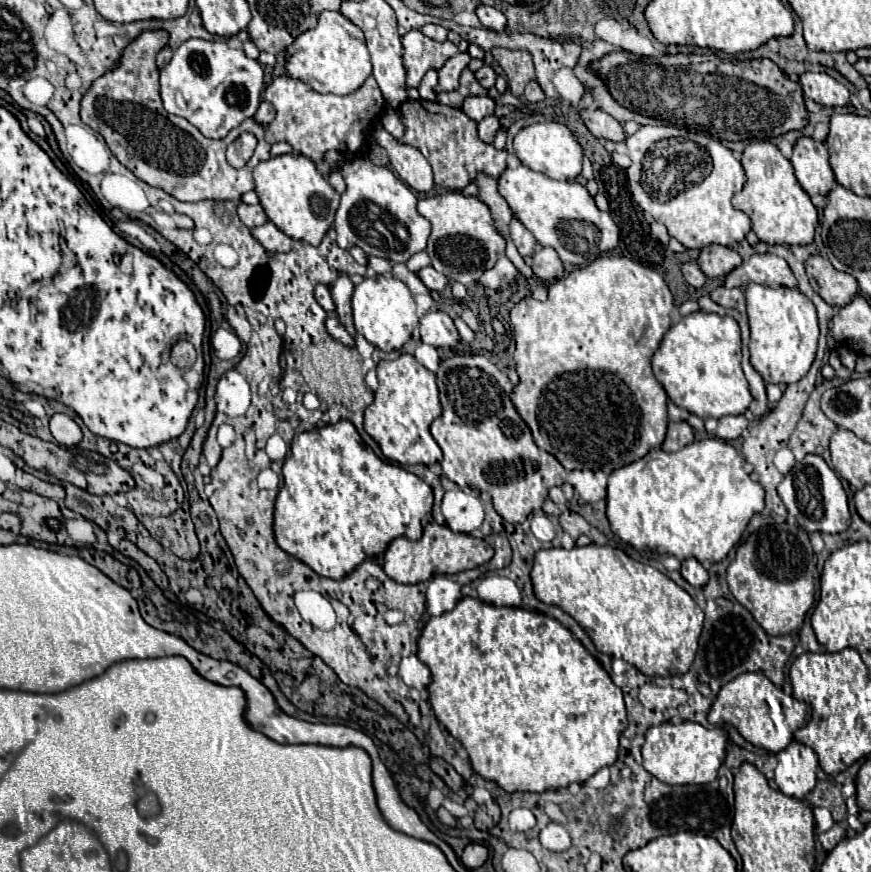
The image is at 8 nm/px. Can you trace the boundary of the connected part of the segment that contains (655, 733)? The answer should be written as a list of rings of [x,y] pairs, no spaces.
[[[682,721],[678,725],[662,723],[646,731],[642,745],[644,769],[658,781],[668,785],[704,785],[712,783],[726,755],[726,733],[724,729],[706,729],[694,721]]]

